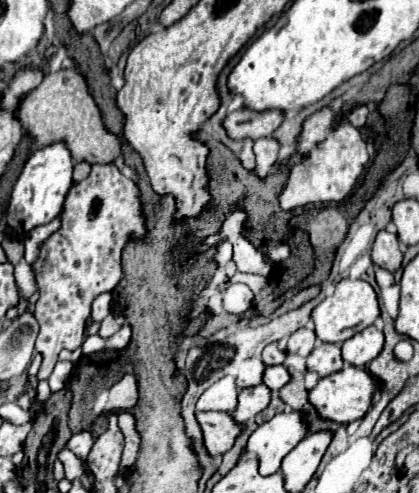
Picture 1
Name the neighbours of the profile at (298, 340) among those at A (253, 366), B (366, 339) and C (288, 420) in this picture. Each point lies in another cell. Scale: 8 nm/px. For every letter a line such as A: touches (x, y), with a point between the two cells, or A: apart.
A: apart
B: apart
C: apart

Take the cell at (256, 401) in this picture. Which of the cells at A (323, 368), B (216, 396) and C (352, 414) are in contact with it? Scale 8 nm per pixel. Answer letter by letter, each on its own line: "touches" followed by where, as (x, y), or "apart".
A: apart
B: touches (236, 402)
C: apart

